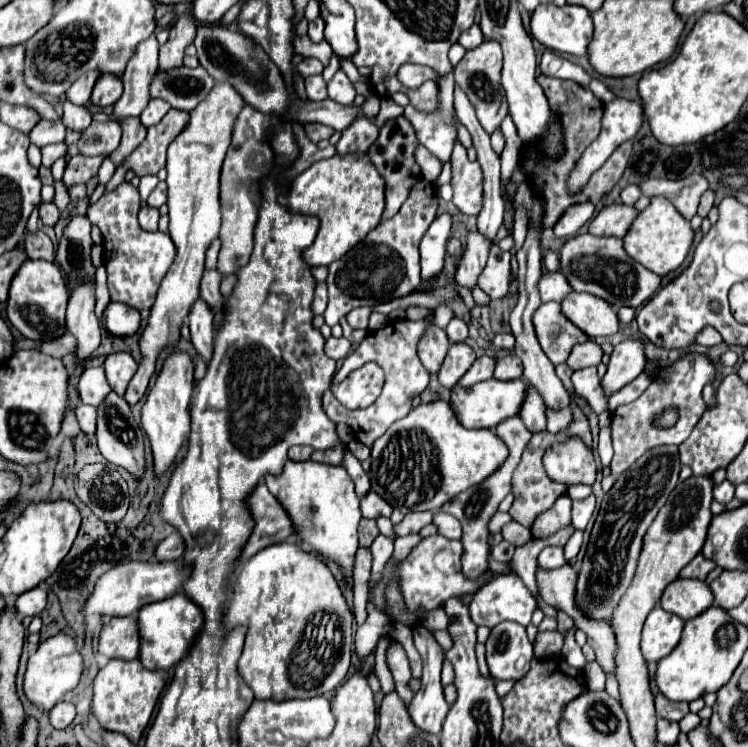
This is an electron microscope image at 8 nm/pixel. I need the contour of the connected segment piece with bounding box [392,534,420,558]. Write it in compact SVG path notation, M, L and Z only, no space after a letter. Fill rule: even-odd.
M406 536L406 538L396 538L396 548L394 548L394 558L404 558L408 554L408 550L412 550L412 546L418 542L420 536Z

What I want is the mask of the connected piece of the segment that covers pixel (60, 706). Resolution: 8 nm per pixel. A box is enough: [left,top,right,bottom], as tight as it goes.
[50,702,76,730]

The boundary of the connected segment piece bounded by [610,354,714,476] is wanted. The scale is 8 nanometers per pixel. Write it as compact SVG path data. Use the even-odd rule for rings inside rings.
M688 354L680 358L676 364L664 368L662 380L656 380L648 386L648 390L630 402L630 406L622 406L622 410L616 410L612 414L612 446L614 446L614 458L610 464L610 470L614 476L620 476L624 470L628 470L646 450L652 450L656 446L674 444L680 446L692 432L692 428L698 424L698 418L702 416L702 410L706 408L702 400L702 388L706 382L712 382L714 378L714 366L712 362L702 354ZM676 408L680 418L670 428L658 428L656 416L664 414L666 410Z

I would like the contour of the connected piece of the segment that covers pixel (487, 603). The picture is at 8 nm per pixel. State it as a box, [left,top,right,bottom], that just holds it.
[470,576,538,628]

